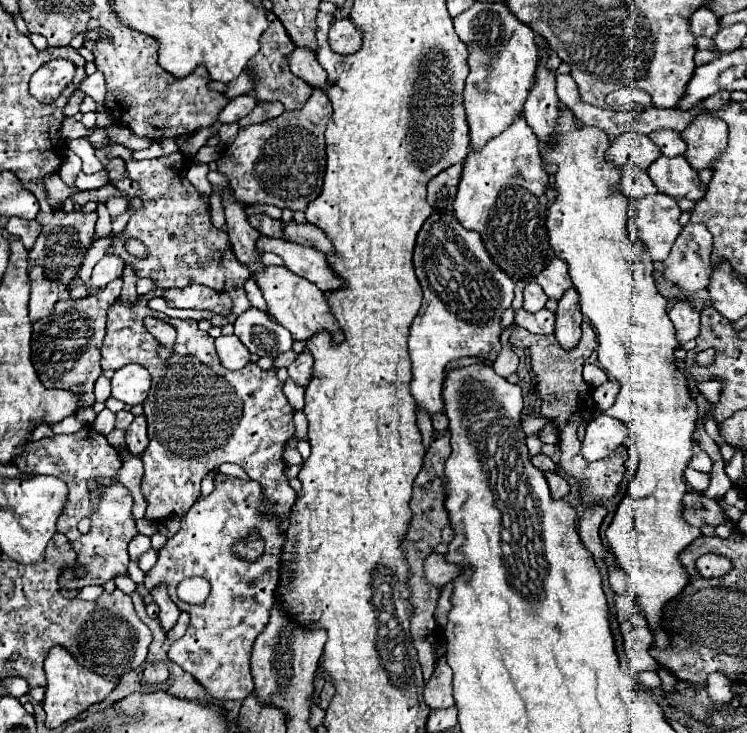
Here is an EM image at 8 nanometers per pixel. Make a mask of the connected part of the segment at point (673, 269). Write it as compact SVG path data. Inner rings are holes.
M686 224L670 256L662 262L662 276L684 292L704 290L710 282L712 234L702 224Z

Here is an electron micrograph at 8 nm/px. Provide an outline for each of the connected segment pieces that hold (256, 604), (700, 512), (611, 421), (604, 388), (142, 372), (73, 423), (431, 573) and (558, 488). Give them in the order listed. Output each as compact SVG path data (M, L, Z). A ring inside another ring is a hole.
M226 476L226 480L216 484L208 496L200 496L194 502L182 518L180 530L168 538L166 546L158 552L158 562L144 578L148 592L158 586L158 580L164 580L172 602L192 618L184 638L170 646L168 658L190 672L194 680L220 702L242 702L252 694L254 680L250 674L250 654L254 640L266 628L274 606L274 590L278 584L276 568L284 532L278 530L280 522L276 518L258 512L260 504L262 488L258 482ZM254 530L266 542L266 552L260 560L246 562L232 554L232 546ZM186 576L202 576L210 582L210 594L204 604L184 604L176 596L176 586Z
M686 494L682 502L684 502L682 518L690 526L696 526L696 528L702 528L706 524L720 526L729 520L718 501L702 494Z
M606 414L588 422L586 436L582 442L582 454L586 460L600 460L622 446L630 436L630 430L616 418Z
M608 380L606 384L602 384L600 388L596 388L592 392L592 398L596 398L596 406L600 410L608 410L612 404L614 404L614 398L620 390L620 384L616 380Z
M128 364L112 376L112 396L124 404L142 404L150 390L150 374L140 364Z
M68 416L68 418L64 418L62 422L52 424L50 428L52 428L56 434L74 434L76 430L82 430L82 428L84 428L84 424L82 424L82 422L78 422L78 418L76 418L76 416Z
M436 552L428 556L424 570L426 570L426 580L434 586L444 586L452 582L456 574L460 574L460 566L452 566L452 562L444 562L444 556Z
M546 472L544 476L546 476L546 482L548 482L550 490L552 490L552 498L560 500L560 498L564 498L568 494L568 482L562 476L558 476L556 472Z

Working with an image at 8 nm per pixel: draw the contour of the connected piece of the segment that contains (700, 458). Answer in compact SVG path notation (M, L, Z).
M694 444L694 456L692 456L688 466L692 470L698 470L698 472L710 472L712 470L712 460L710 460L710 456L698 444Z

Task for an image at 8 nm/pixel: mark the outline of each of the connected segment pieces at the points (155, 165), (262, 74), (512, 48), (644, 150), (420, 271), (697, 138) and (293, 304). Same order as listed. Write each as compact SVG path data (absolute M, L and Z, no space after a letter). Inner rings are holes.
M172 152L168 156L142 162L126 162L128 178L140 186L138 198L142 200L142 208L130 214L128 226L122 234L110 234L112 246L108 252L120 256L126 266L132 266L138 278L150 278L154 282L154 288L182 288L190 284L202 284L216 292L228 292L234 298L234 310L230 316L225 317L204 310L175 309L168 306L163 298L153 298L148 302L151 309L171 318L194 319L197 322L209 319L213 326L223 327L233 324L242 312L252 308L244 290L248 270L232 254L226 232L212 226L208 198L200 196L200 192L186 178L188 164L190 158L182 152ZM126 238L142 240L148 246L150 256L144 260L130 256L124 248ZM200 254L204 254L204 258Z
M268 12L268 30L260 36L260 52L254 56L254 60L246 68L248 72L258 76L258 80L256 80L258 100L282 102L286 106L286 110L298 110L308 102L308 98L312 96L312 88L304 80L296 78L288 66L288 54L292 50L294 50L294 44L290 40L290 36L286 34L282 22L272 12Z
M474 2L468 10L454 18L460 40L468 46L470 74L464 86L464 106L470 126L470 148L480 150L484 142L502 134L524 110L528 90L536 84L538 46L536 34L528 24L512 18L506 4Z
M632 132L618 136L606 150L606 160L612 162L616 168L622 168L624 164L632 162L640 166L640 170L646 170L660 156L660 148L648 136Z
M432 214L418 232L414 270L424 292L424 302L408 336L412 358L412 396L418 408L434 414L442 404L442 372L452 360L478 356L496 360L500 344L500 316L510 308L516 282L502 272L486 252L480 234L466 230L452 214Z
M698 114L692 124L680 134L686 142L684 158L694 170L710 168L716 156L726 148L728 142L728 126L726 122L710 114Z
M266 266L262 272L258 272L256 282L264 294L270 314L294 336L294 340L310 340L318 332L328 332L334 344L342 342L342 330L336 318L332 318L326 296L320 290L316 290L312 282L296 276L286 266Z

